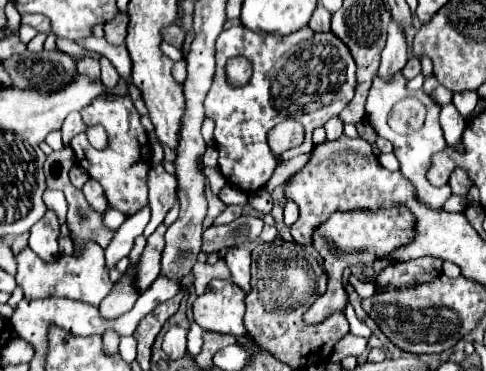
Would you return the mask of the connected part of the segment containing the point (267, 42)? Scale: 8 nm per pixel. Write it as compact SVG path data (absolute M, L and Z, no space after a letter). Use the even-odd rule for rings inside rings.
M244 26L222 30L216 40L216 78L204 100L204 108L206 116L216 124L214 142L220 154L218 166L226 182L246 194L264 188L280 162L314 148L312 130L338 116L354 96L354 88L354 58L348 46L330 32L314 34L308 26L288 36L256 34ZM232 56L246 56L254 64L252 80L244 88L232 88L224 78L226 60ZM288 118L302 122L306 130L304 142L280 156L274 156L266 136L278 122Z

